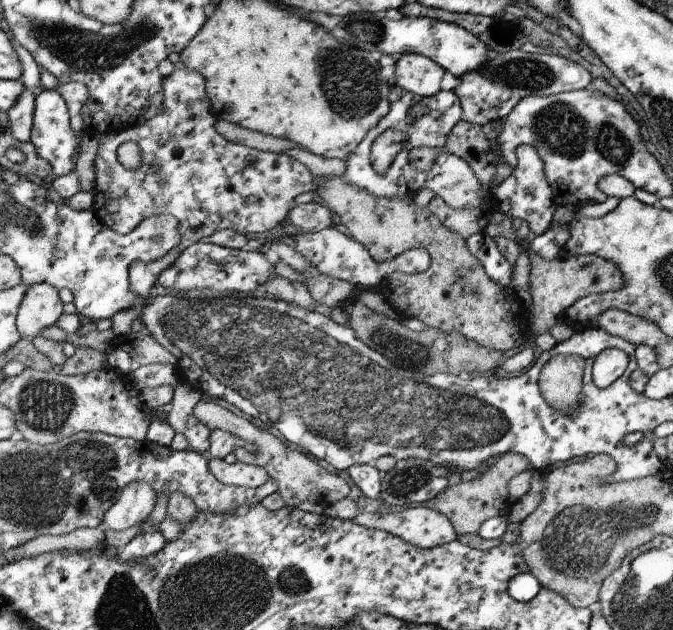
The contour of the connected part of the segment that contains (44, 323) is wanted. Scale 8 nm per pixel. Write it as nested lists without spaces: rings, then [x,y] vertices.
[[[46,282],[33,285],[24,296],[17,318],[22,337],[37,338],[45,328],[55,326],[64,313],[59,291]]]

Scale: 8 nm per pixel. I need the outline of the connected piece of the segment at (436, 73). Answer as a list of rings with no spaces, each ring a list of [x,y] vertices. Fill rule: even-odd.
[[[407,53],[395,63],[392,83],[420,98],[430,97],[441,91],[440,81],[444,73],[430,58]]]

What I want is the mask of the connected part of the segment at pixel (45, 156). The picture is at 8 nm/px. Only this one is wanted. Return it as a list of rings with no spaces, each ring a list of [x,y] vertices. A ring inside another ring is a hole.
[[[43,90],[35,96],[35,110],[33,113],[33,128],[30,143],[39,158],[42,158],[50,167],[53,177],[69,174],[75,168],[76,161],[72,161],[72,153],[82,138],[74,136],[70,128],[70,114],[68,104],[56,90]]]

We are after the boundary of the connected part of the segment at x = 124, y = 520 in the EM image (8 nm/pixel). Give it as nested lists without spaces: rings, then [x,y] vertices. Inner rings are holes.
[[[145,481],[132,482],[116,505],[106,513],[103,523],[114,532],[144,523],[156,502],[157,495]]]

